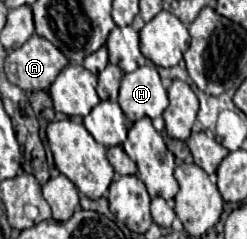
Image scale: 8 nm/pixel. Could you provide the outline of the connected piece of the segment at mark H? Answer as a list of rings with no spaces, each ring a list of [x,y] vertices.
[[[140,66],[138,70],[124,74],[118,104],[130,122],[136,122],[144,116],[152,120],[160,118],[168,106],[168,96],[160,82],[158,70]]]

